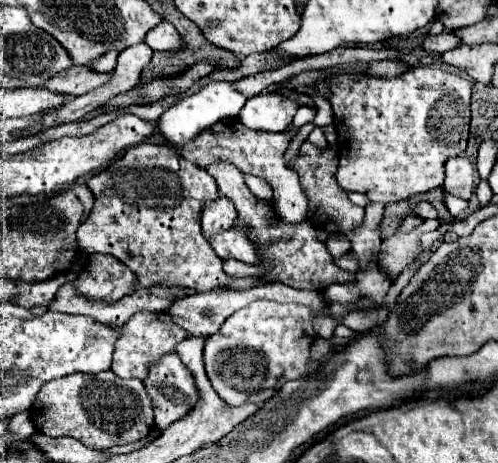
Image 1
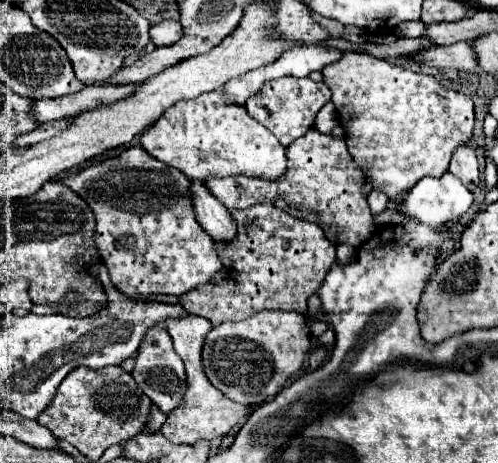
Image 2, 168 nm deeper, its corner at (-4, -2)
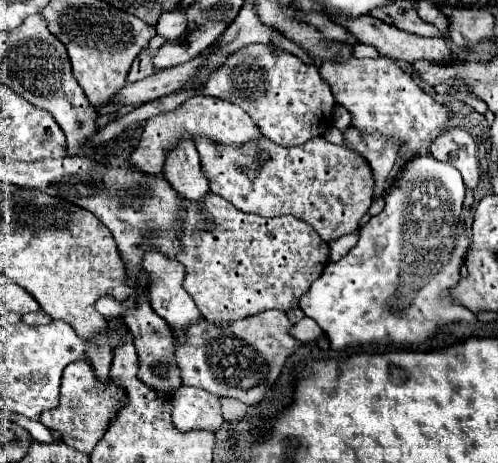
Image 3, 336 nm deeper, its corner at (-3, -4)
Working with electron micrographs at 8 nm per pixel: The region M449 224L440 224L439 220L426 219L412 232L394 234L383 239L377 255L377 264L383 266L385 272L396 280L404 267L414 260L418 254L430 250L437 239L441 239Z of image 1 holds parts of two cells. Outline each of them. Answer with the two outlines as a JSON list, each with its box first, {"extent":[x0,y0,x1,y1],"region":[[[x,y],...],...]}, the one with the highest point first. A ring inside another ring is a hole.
[{"extent":[377,219,441,280],"region":[[[426,219],[412,232],[394,234],[388,239],[383,239],[380,252],[377,255],[377,264],[383,266],[385,272],[396,280],[404,267],[421,253],[420,235],[424,232],[434,231],[439,227],[441,227],[439,220]]]},{"extent":[420,224,449,252],"region":[[[441,224],[441,227],[434,231],[424,232],[420,235],[420,250],[421,252],[430,250],[430,247],[434,245],[437,239],[441,239],[447,230],[449,230],[449,224]]]}]

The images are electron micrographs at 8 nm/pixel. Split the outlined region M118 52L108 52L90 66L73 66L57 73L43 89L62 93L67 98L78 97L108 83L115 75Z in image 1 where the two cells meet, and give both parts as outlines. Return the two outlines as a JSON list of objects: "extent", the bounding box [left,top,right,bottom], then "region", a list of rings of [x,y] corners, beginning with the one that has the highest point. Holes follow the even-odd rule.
[{"extent":[90,52,118,73],"region":[[[108,52],[94,61],[94,64],[91,64],[90,67],[94,70],[101,71],[101,73],[107,73],[115,70],[118,55],[118,52]]]},{"extent":[43,66,115,98],"region":[[[73,66],[57,73],[53,80],[44,84],[43,89],[62,93],[67,98],[78,97],[108,83],[114,75],[115,70],[101,73],[90,66]]]}]

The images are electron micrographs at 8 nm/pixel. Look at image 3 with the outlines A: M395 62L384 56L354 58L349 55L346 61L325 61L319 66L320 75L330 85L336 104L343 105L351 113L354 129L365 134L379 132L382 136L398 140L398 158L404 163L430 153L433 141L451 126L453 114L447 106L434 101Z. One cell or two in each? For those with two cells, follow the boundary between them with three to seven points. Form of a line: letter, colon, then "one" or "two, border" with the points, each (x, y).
A: one

